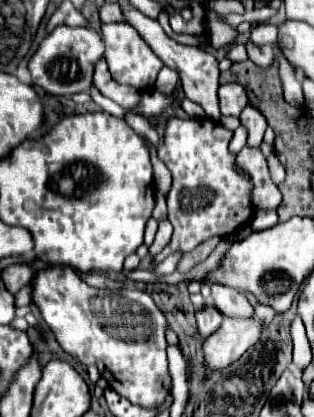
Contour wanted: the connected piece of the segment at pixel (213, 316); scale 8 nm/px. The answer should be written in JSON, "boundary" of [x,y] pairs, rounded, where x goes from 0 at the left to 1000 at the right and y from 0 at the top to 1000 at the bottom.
{"boundary":[[[656,724],[656,734],[624,748],[624,767],[631,767],[631,787],[637,787],[643,811],[656,811],[656,806],[669,806],[675,796],[688,796],[688,787],[694,787],[701,772],[707,772],[707,763],[713,763],[713,758],[701,753],[701,743],[688,743],[675,724]]]}

